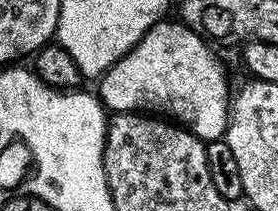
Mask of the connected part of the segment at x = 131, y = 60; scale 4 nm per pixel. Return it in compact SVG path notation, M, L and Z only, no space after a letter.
M160 20L123 58L116 60L97 83L97 97L110 112L157 112L169 115L175 123L190 130L203 142L219 141L226 133L228 111L232 105L231 91L226 91L226 70L213 54L211 43L192 32L181 21Z

